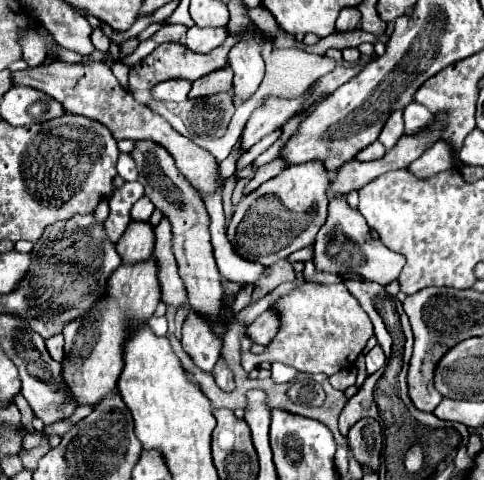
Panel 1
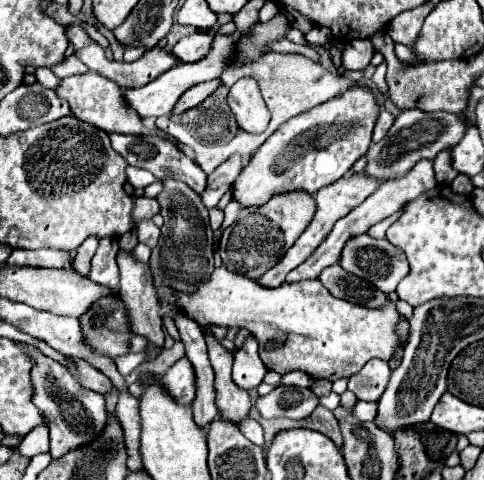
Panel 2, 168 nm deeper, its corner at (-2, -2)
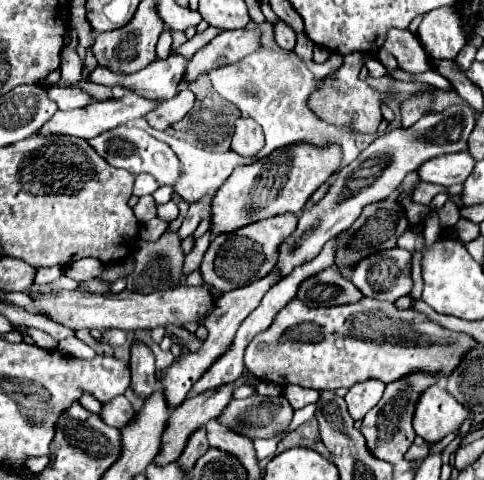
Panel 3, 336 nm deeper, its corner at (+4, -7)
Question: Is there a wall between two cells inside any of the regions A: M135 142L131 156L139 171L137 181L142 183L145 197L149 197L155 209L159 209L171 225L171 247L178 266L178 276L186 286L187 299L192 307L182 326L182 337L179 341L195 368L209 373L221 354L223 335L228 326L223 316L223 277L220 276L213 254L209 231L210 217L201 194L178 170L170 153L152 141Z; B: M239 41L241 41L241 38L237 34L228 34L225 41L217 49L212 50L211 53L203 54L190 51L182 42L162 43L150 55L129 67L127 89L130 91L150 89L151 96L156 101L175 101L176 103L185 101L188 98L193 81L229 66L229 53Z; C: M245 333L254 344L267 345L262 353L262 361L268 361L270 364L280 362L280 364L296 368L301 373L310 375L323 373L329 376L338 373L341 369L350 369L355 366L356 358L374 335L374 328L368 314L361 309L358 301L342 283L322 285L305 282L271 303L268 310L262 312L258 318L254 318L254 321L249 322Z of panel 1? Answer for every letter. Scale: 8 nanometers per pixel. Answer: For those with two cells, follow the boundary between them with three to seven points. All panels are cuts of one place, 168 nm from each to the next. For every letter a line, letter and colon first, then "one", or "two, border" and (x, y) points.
A: two, border (192, 310), (210, 325), (210, 329), (213, 332), (222, 336)
B: two, border (191, 82), (187, 78), (170, 77), (158, 82), (150, 89)
C: two, border (268, 309), (271, 309), (277, 315), (278, 327), (267, 346)

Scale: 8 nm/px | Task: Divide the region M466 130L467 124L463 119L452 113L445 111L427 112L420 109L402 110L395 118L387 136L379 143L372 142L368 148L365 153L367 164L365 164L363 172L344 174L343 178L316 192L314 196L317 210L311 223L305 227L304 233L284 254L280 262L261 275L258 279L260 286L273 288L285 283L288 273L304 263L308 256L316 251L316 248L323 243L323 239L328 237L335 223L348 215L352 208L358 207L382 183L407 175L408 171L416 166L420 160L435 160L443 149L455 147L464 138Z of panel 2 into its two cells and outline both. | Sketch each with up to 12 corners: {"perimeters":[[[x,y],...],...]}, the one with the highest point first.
{"perimeters":[[[402,110],[372,142],[363,172],[391,180],[435,160],[467,124],[445,111]],[[347,173],[314,195],[317,210],[280,262],[258,279],[273,288],[304,263],[335,223],[387,179]]]}

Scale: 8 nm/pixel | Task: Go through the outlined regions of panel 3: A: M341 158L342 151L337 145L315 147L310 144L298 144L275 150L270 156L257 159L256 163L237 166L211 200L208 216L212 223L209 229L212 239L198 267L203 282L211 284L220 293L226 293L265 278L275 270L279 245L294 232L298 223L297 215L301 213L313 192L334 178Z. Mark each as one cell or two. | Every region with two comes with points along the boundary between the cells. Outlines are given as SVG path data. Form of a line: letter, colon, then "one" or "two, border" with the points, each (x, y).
A: two, border (297, 214), (286, 212), (260, 219), (212, 238)

